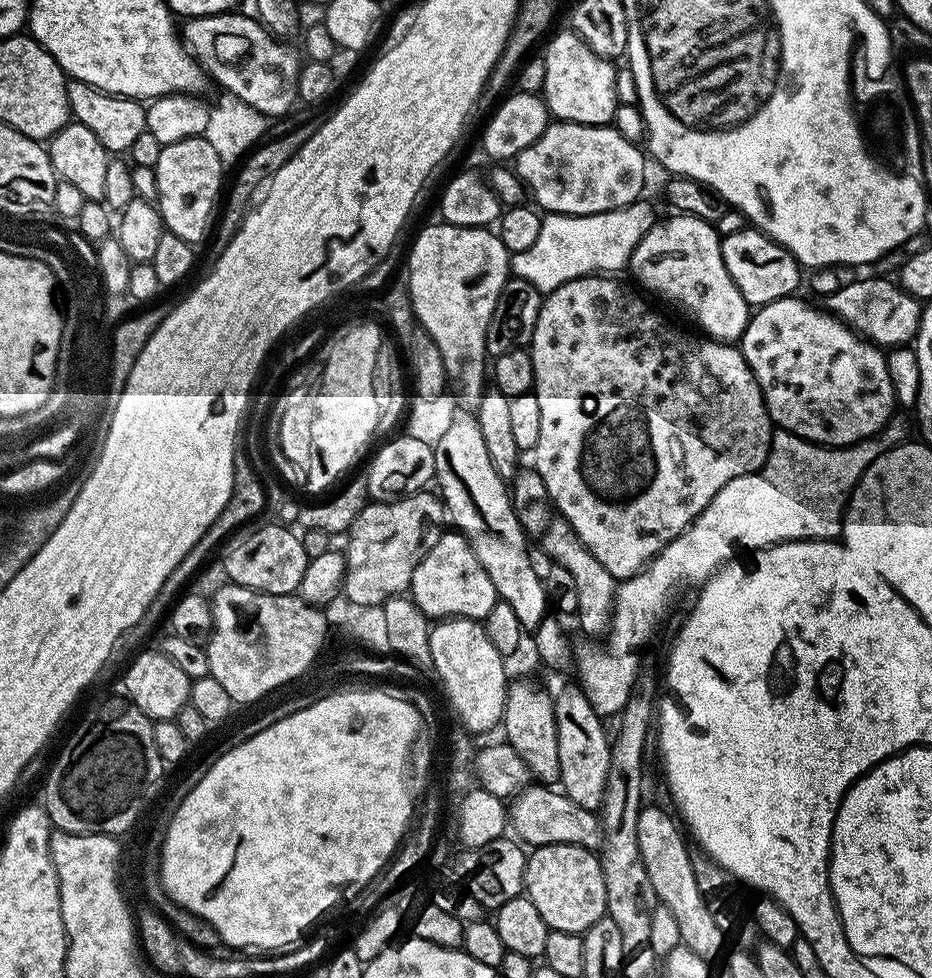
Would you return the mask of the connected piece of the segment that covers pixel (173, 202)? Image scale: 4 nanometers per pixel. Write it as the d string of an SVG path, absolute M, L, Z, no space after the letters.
M195 136L194 138L182 138L182 142L163 145L161 153L155 165L156 177L158 178L158 198L155 203L160 210L160 216L164 219L164 226L167 231L178 234L188 244L199 245L198 242L208 232L208 227L213 227L212 211L216 208L216 199L221 199L224 184L224 173L226 167L219 160L217 151L210 146L205 136Z

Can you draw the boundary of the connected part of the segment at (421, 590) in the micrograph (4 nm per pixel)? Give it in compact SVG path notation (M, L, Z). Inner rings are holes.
M446 530L430 554L418 562L412 575L410 599L416 603L418 610L422 610L424 616L439 622L449 618L483 621L498 597L494 582L490 582L490 574L486 574L482 562L478 562L478 554L474 554L463 532Z

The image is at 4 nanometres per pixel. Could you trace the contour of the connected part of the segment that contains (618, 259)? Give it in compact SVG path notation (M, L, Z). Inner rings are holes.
M642 198L614 211L594 215L547 213L542 218L537 242L530 250L513 253L510 268L517 279L530 282L542 294L552 292L578 277L614 274L616 270L625 269L629 265L638 242L655 223L653 208Z

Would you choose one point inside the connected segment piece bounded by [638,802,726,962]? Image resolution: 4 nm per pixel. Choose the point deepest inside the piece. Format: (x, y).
(661, 845)

